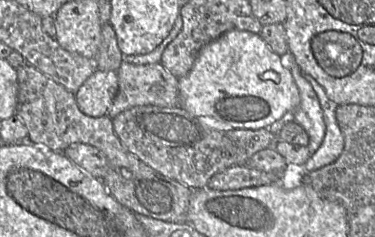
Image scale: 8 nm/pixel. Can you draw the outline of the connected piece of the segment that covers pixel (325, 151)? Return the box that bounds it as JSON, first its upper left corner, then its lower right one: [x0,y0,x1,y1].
[304,75,344,172]

